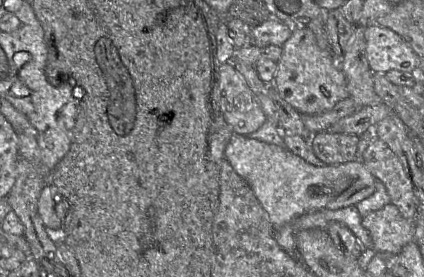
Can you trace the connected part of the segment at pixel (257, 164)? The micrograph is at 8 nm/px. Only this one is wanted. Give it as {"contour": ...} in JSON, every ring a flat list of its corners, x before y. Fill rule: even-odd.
{"contour":[[232,135,225,148,224,159,251,187,274,229,316,210,337,210,355,206,373,195,378,182,361,161,317,167,285,147,244,135]]}

